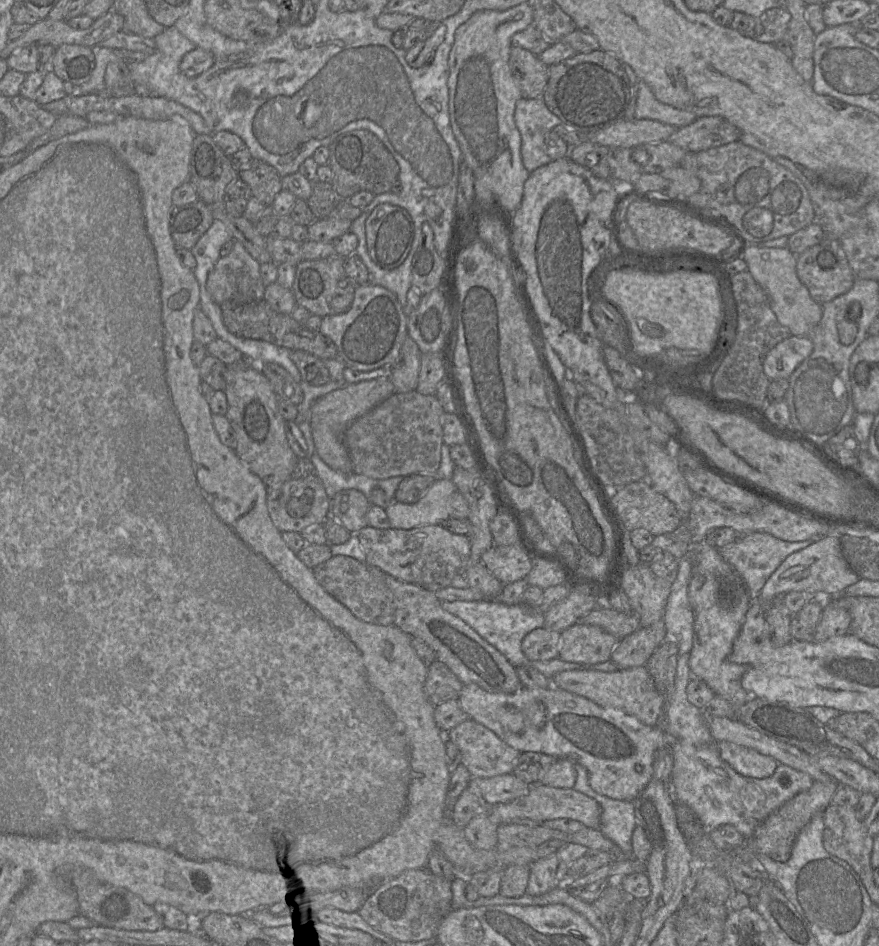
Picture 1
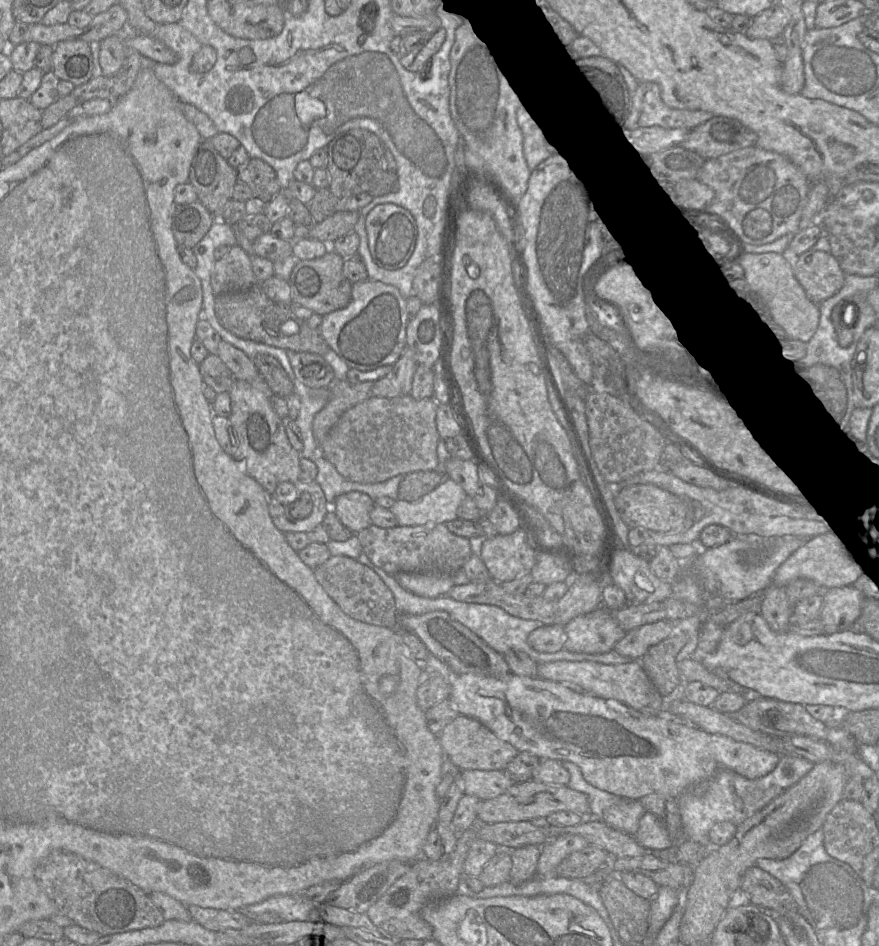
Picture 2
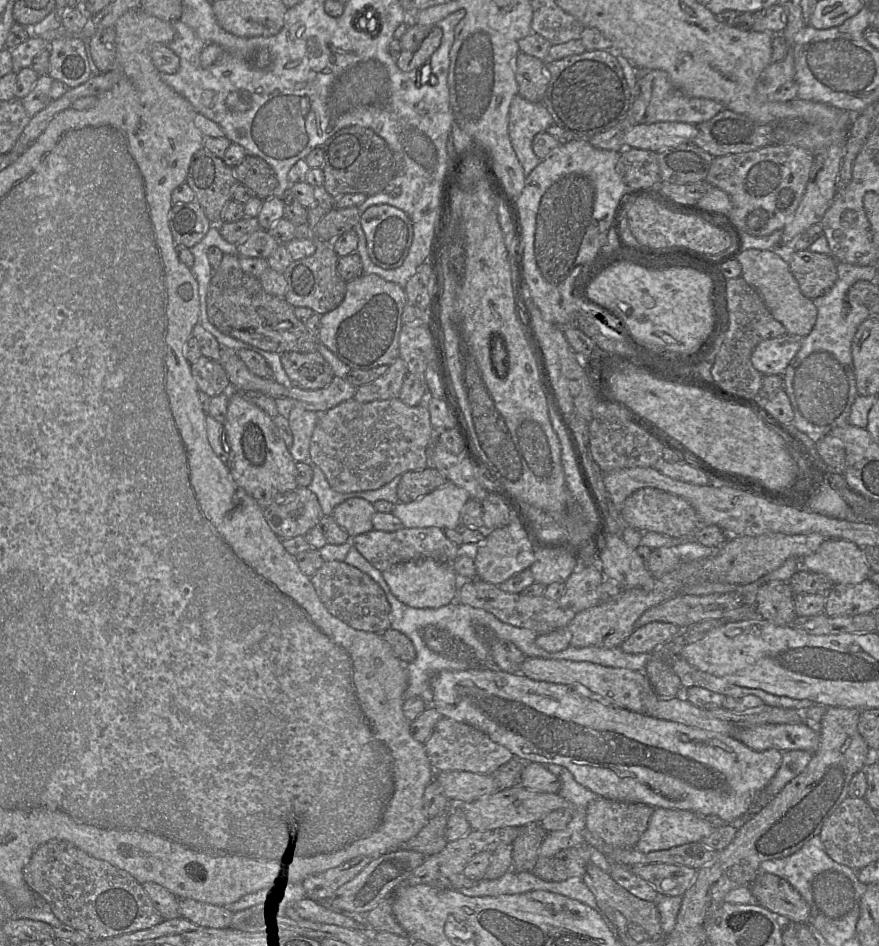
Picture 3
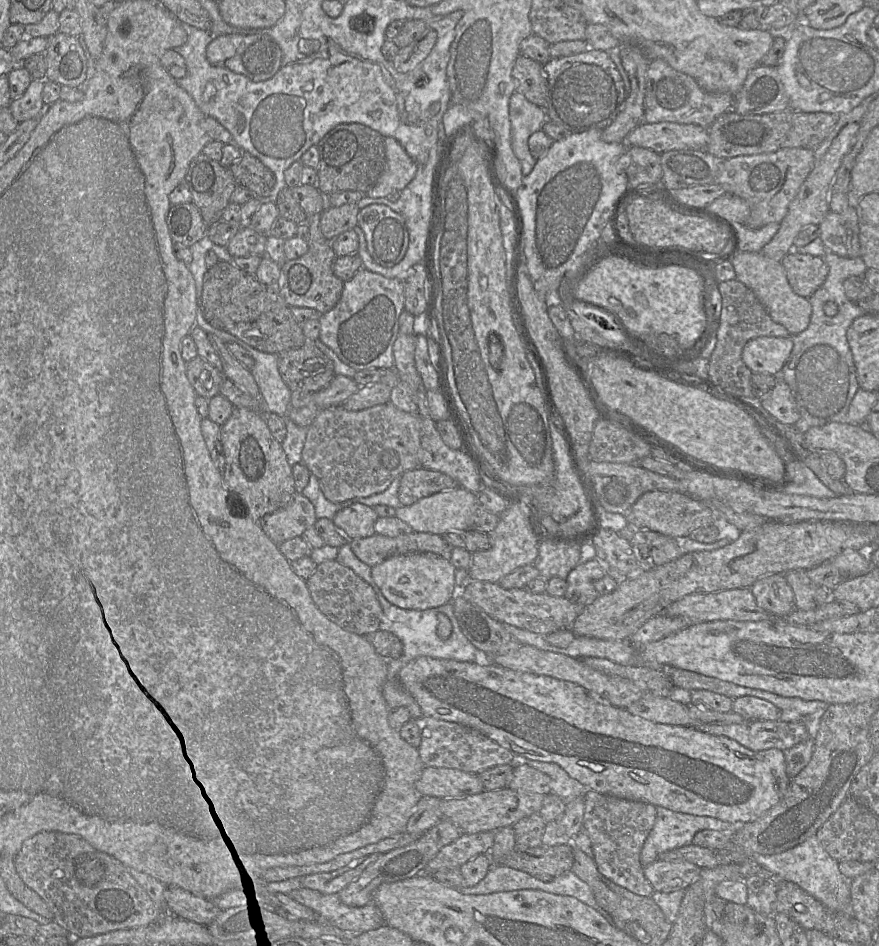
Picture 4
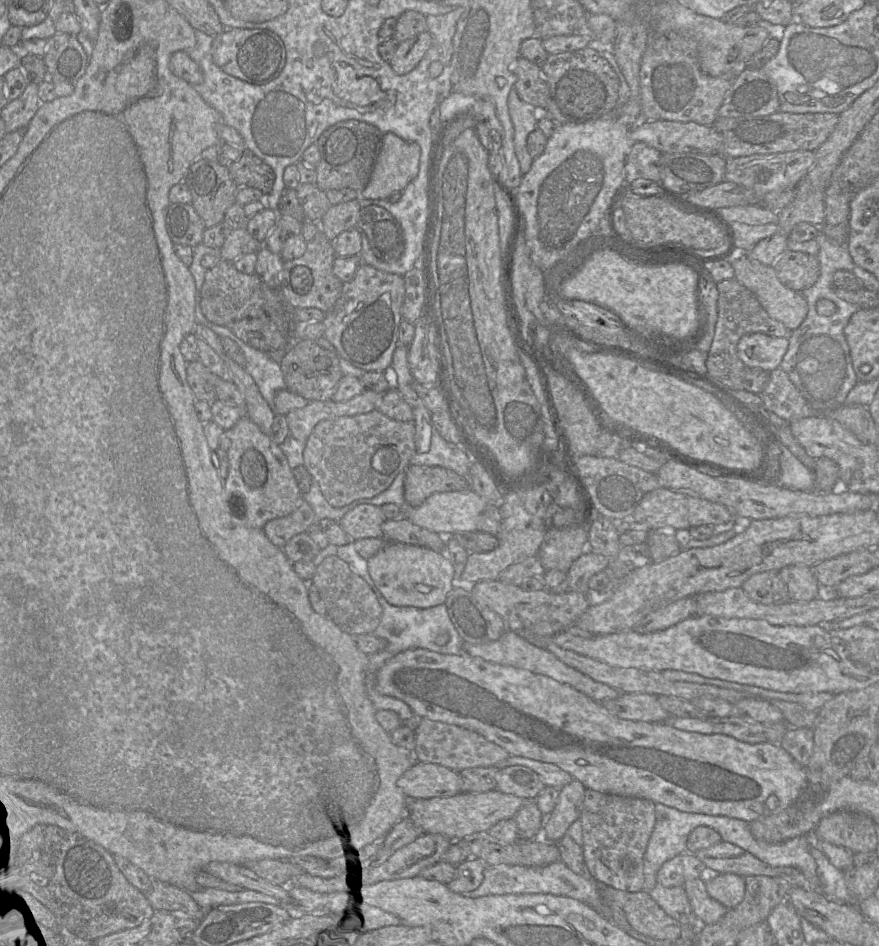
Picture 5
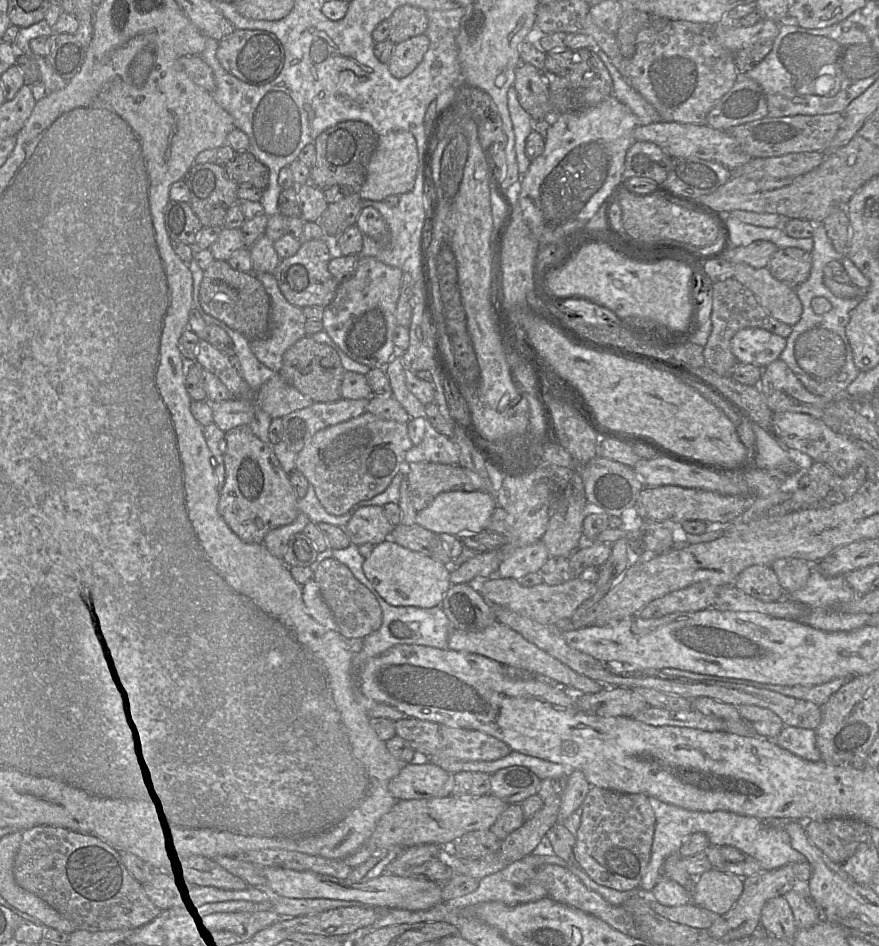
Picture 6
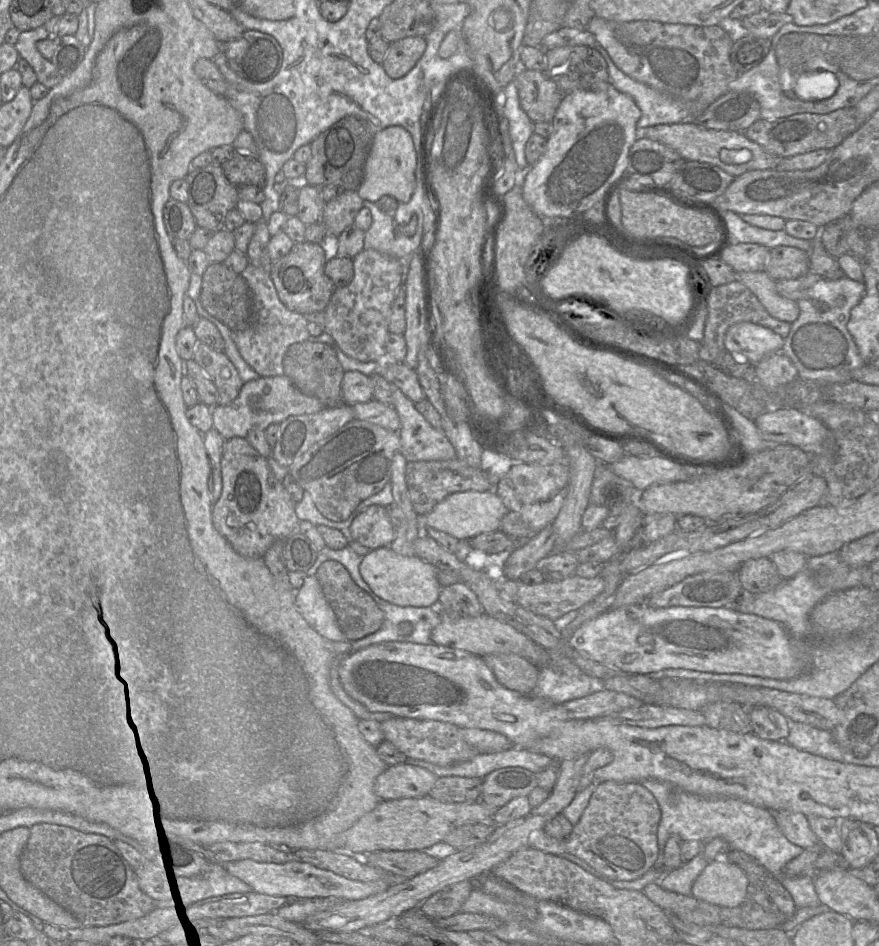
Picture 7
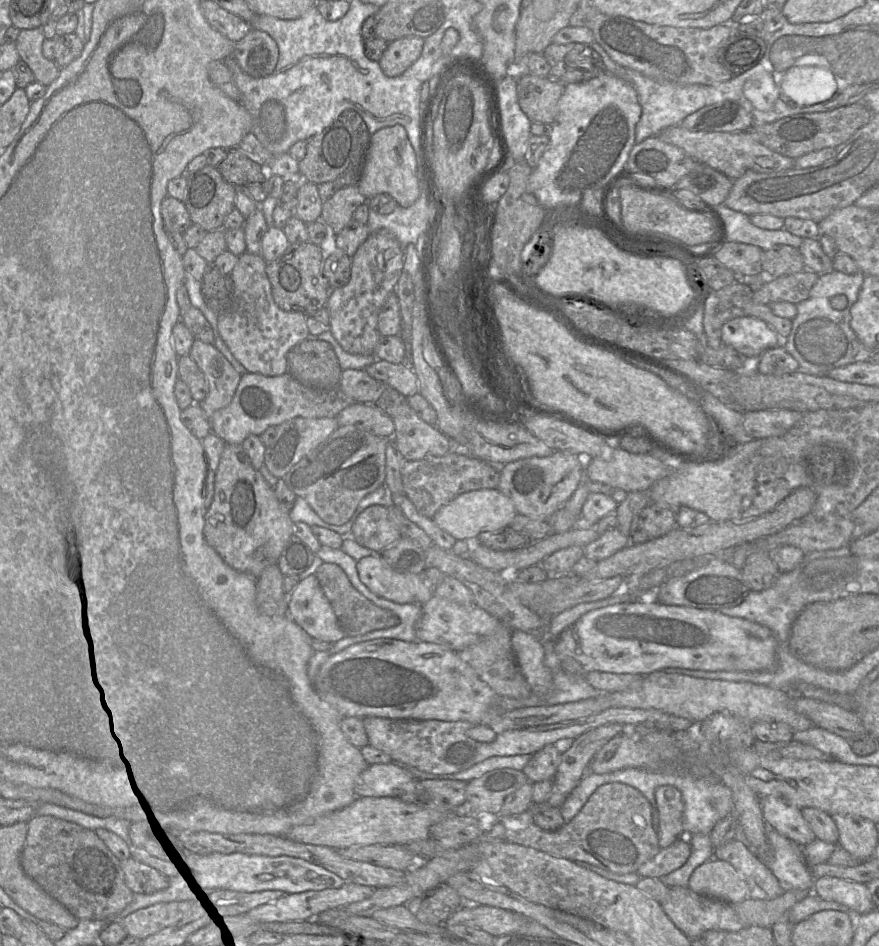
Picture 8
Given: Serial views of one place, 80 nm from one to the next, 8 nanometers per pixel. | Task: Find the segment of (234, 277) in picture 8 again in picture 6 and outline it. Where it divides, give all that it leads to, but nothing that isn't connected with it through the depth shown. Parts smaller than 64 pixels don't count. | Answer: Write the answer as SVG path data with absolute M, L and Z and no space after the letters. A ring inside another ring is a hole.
M255 273L269 295L271 308L268 319L268 332L265 337L250 340L250 348L257 359L269 369L279 372L282 367L284 352L296 341L306 335L305 317L302 308L290 304L279 289L275 275L271 273Z

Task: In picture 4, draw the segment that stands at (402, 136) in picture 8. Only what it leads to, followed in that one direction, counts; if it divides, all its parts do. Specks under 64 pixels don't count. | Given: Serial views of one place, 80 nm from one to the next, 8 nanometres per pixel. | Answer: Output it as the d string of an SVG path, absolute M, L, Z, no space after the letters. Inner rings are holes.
M384 137L385 169L372 189L364 195L385 198L399 194L414 178L417 167L402 145L392 137Z

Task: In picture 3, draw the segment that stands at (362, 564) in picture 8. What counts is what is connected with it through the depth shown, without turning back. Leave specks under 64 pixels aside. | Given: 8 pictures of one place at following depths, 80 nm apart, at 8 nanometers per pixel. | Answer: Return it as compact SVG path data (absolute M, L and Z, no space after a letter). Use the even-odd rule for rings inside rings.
M430 558L402 562L382 572L392 594L402 603L414 608L439 608L457 598L455 571L451 563L442 563Z

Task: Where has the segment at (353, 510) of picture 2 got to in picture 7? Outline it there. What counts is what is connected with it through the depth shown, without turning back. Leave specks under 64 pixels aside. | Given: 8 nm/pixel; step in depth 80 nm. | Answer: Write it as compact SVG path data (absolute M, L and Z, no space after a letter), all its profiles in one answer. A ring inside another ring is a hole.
M372 505L362 511L348 529L350 541L374 550L389 546L395 539L393 527L385 507Z

